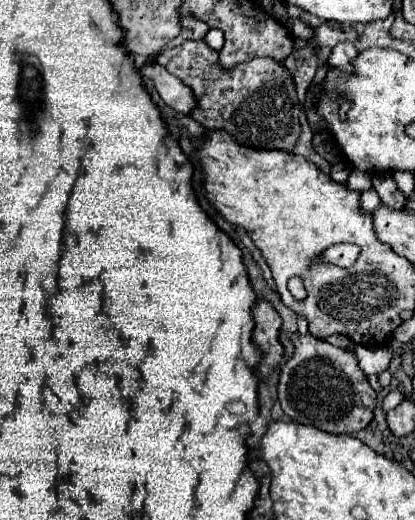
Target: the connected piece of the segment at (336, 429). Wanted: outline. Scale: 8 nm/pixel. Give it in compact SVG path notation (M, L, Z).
M296 336L294 346L296 352L282 366L278 380L278 398L284 414L330 434L354 434L366 428L376 408L376 392L360 370L356 354L314 336Z

